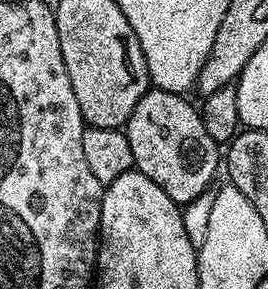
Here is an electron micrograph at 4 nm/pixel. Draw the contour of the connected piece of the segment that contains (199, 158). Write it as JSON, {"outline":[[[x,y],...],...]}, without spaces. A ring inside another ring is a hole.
{"outline":[[[150,89],[134,105],[134,113],[130,113],[123,128],[124,136],[130,141],[130,153],[134,153],[135,170],[150,177],[166,197],[181,205],[194,201],[194,197],[213,186],[216,166],[222,163],[221,148],[206,133],[199,110],[184,99],[187,98],[175,91]]]}

